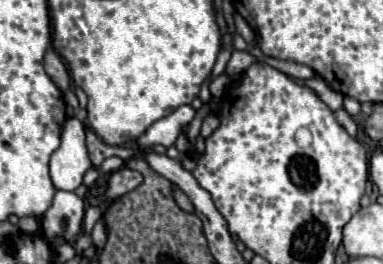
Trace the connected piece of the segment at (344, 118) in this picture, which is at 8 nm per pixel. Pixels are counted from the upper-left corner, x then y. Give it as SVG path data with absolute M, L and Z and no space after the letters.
M345 109L337 111L335 115L337 115L337 121L339 121L339 123L341 123L345 129L347 129L347 133L355 137L355 135L357 135L357 127L355 127L355 121L351 119L351 115L349 115Z

